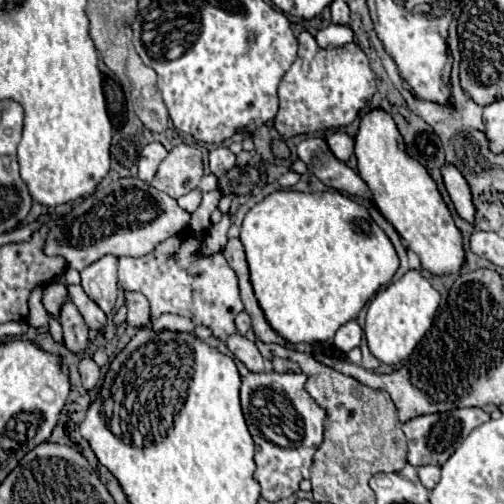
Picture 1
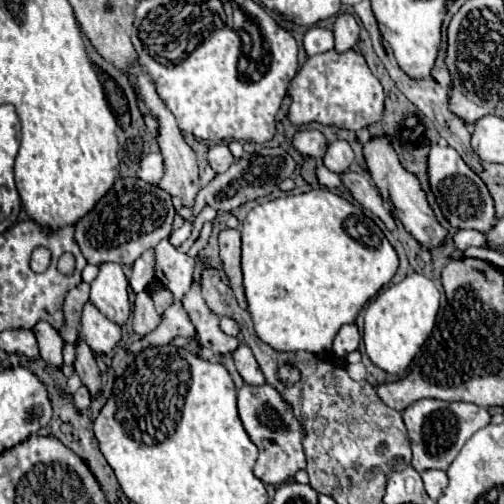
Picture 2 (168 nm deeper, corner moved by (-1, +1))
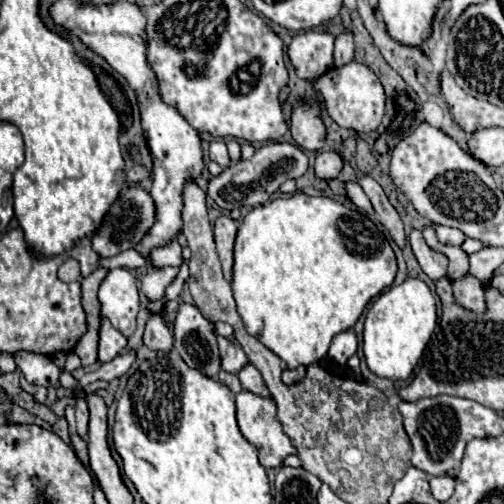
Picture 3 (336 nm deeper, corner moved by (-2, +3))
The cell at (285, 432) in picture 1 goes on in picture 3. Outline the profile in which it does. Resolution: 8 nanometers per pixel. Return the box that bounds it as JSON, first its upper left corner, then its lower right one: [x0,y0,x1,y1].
[236,391,296,469]

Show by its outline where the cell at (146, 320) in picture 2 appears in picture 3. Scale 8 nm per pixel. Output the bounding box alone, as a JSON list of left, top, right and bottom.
[144,315,174,353]

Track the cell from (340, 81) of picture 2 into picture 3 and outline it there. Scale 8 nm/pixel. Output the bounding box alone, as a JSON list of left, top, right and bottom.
[316,63,384,133]

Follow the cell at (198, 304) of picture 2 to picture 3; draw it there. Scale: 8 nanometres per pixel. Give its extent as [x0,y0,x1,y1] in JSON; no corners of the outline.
[218,335,248,375]

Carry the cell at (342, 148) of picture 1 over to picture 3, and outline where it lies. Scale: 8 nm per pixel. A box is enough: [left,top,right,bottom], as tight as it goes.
[314,151,342,179]

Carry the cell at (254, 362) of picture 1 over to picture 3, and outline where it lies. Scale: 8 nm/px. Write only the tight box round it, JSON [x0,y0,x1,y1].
[238,365,270,397]

